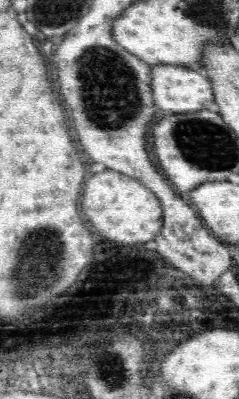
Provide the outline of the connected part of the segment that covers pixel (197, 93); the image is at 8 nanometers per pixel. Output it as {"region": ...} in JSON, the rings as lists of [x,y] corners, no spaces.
{"region":[[[155,65],[152,77],[154,97],[164,114],[171,116],[215,109],[214,83],[195,69]]]}

